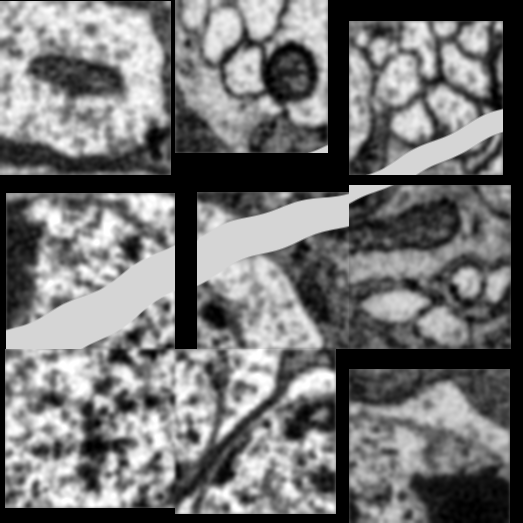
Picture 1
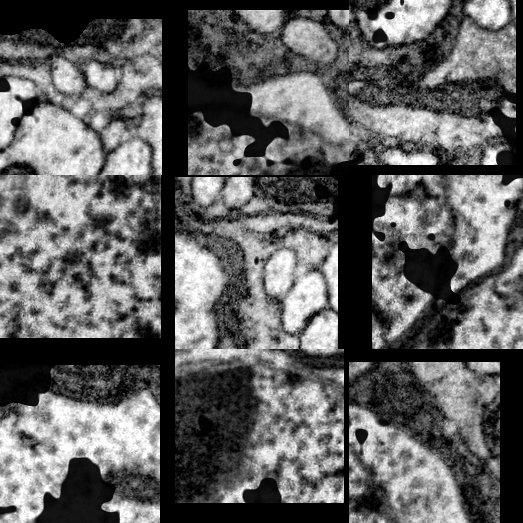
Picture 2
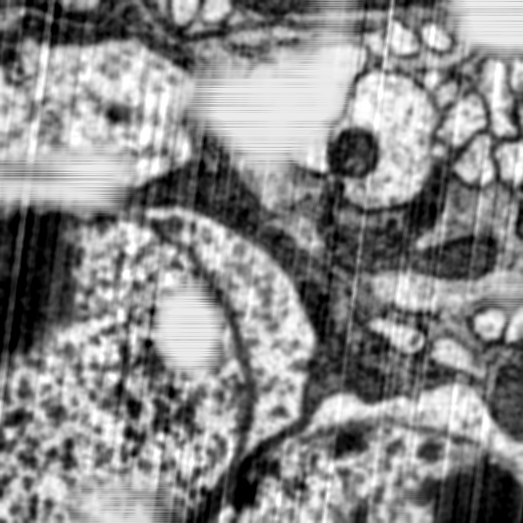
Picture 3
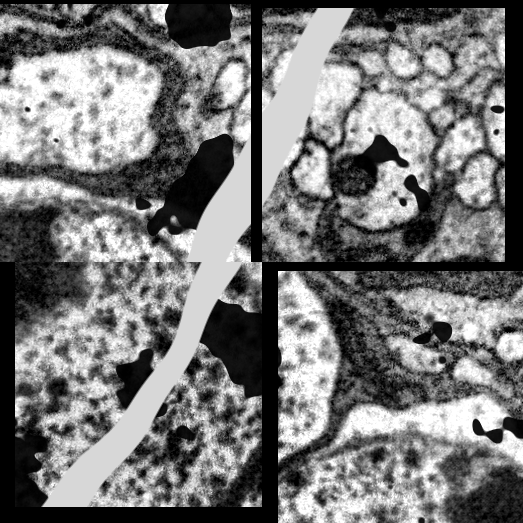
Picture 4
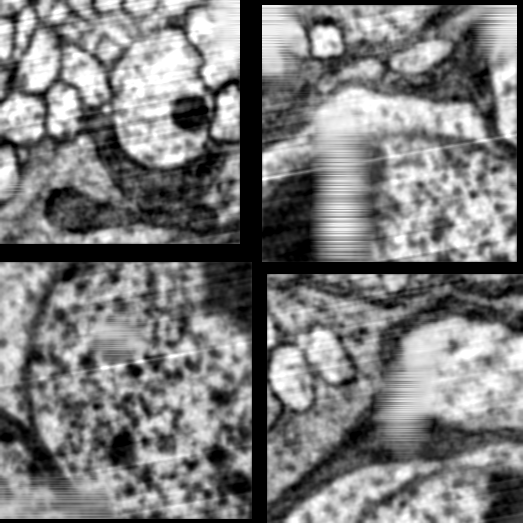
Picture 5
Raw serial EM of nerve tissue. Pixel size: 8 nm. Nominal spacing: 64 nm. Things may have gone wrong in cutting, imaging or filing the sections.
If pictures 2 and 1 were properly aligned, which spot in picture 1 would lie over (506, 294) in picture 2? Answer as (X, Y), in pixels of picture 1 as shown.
(287, 417)

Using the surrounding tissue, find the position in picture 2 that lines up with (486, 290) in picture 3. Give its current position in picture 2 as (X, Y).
(492, 134)

